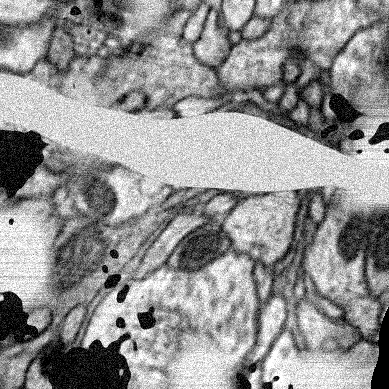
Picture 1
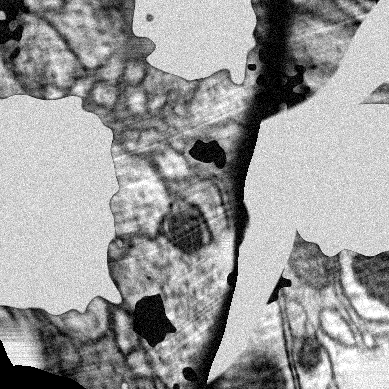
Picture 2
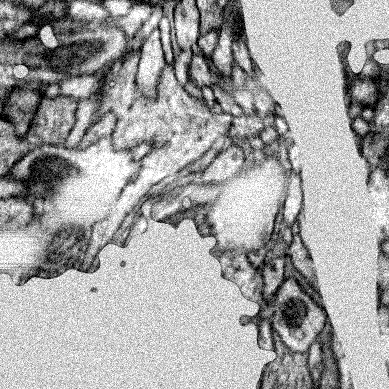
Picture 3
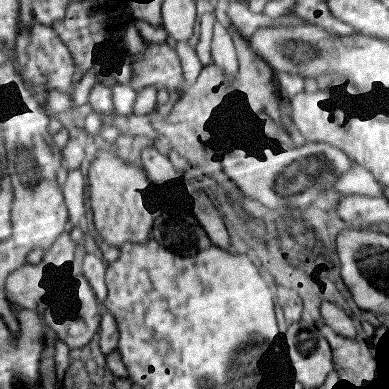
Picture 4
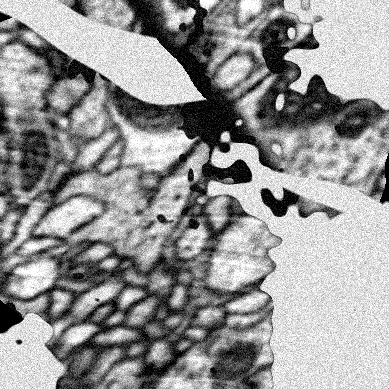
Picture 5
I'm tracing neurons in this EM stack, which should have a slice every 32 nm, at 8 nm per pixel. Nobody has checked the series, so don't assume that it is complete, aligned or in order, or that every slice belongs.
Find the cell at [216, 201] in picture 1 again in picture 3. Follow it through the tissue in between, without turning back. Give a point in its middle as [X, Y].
[229, 165]

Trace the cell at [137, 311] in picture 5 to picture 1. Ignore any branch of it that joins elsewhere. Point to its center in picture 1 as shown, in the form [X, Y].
[313, 96]

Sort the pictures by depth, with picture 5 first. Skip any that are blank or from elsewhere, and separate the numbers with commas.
5, 3, 4, 2, 1

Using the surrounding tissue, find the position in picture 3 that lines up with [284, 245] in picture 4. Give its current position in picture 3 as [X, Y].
[76, 252]

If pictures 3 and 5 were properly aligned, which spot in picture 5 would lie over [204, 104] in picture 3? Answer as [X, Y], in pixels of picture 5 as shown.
[123, 250]

